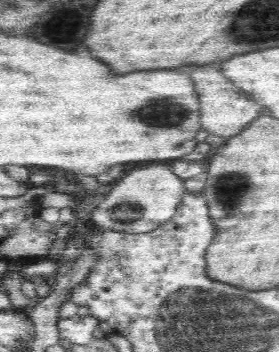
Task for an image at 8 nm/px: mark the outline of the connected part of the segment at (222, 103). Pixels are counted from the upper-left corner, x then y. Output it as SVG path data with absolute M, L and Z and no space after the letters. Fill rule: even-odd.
M195 66L191 68L191 81L195 83L195 92L199 98L199 108L201 111L201 128L213 135L231 138L237 136L252 120L263 114L263 106L253 102L247 93L239 90L233 85L233 81L223 76L221 70L215 66Z

